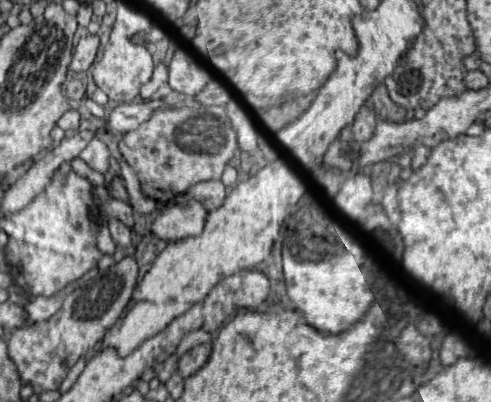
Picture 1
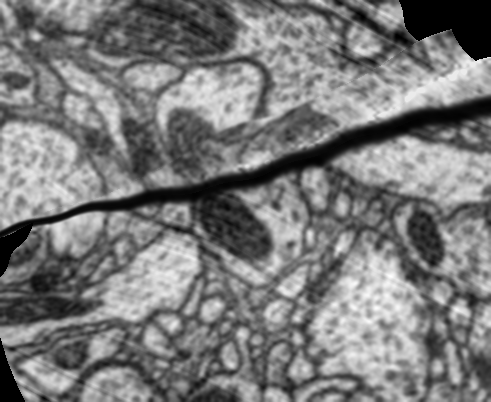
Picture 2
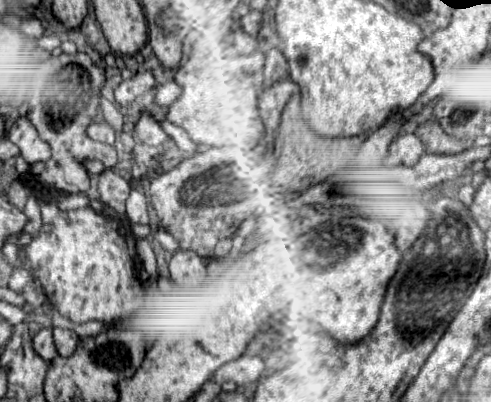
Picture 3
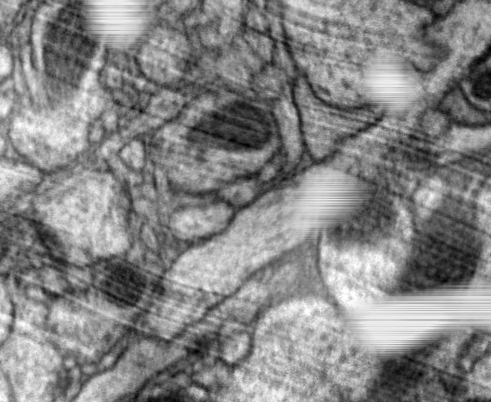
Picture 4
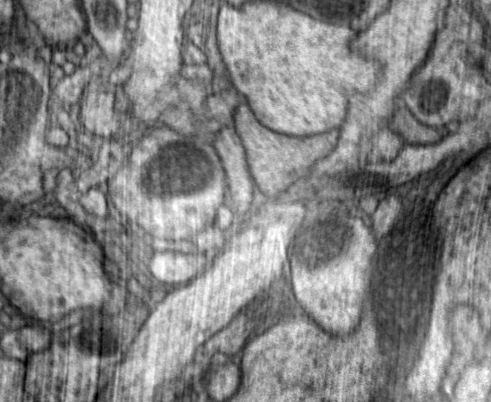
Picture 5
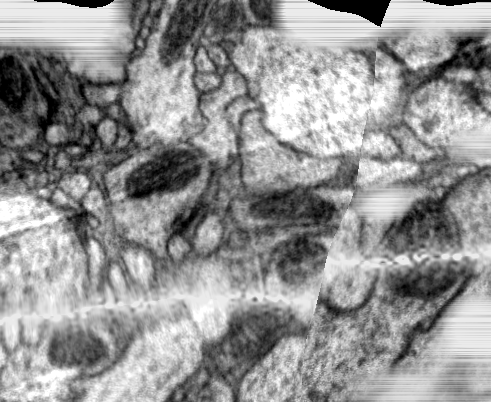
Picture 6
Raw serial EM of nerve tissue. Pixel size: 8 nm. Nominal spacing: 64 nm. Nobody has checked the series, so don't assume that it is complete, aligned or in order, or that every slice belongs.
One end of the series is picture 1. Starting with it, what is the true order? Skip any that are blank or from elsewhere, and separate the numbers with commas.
1, 4, 5, 3, 2, 6

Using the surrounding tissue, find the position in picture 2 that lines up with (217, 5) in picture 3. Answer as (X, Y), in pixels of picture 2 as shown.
(67, 304)

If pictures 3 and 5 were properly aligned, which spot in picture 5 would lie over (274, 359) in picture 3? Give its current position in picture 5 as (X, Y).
(255, 327)

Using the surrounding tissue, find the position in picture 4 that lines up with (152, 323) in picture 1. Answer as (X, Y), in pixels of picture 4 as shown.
(188, 313)

